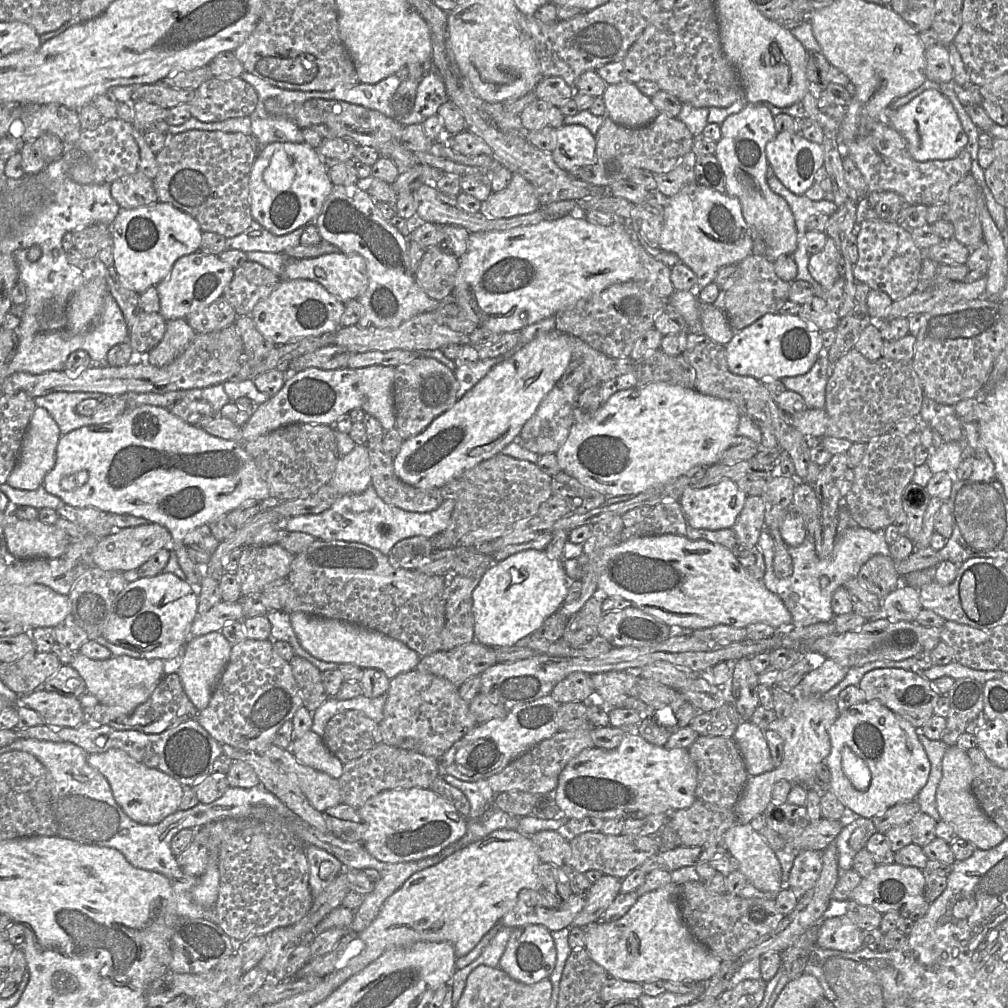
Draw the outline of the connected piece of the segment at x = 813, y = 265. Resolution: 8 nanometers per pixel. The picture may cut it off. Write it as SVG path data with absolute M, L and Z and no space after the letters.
M831 237L827 238L820 252L810 255L808 270L825 289L830 289L835 284L839 277L839 255Z

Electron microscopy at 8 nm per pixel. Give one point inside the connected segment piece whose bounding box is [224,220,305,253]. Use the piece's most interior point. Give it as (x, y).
(255, 238)

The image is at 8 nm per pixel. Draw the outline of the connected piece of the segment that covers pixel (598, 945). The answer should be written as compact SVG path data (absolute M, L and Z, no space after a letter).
M670 882L662 888L640 896L630 910L614 922L595 922L583 928L584 948L590 957L607 971L610 977L640 984L657 980L709 982L719 971L721 960L693 937L683 920L679 903L679 885Z

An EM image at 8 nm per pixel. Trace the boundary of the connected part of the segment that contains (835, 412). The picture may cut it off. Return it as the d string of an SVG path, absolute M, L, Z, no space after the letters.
M852 348L835 362L833 374L826 385L825 398L825 410L828 415L825 436L867 444L872 439L889 432L898 421L904 418L918 418L922 407L923 391L912 360L896 361L880 357L876 361L869 361Z

